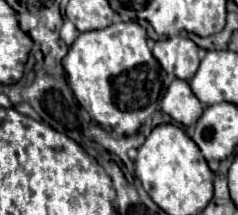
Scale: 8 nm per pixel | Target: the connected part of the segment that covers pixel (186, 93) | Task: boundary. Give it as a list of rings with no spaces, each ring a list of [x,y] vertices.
[[[173,80],[167,88],[163,100],[161,100],[163,112],[167,112],[173,120],[177,120],[183,126],[191,126],[197,122],[197,118],[203,112],[203,104],[193,94],[187,80]]]

